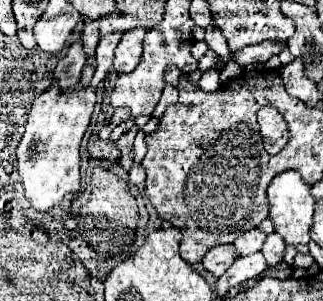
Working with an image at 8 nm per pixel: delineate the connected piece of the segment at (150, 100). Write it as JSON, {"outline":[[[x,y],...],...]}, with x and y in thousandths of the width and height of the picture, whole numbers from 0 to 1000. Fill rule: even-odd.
{"outline":[[[483,86],[471,100],[452,106],[446,126],[446,179],[440,179],[440,199],[433,213],[421,219],[415,239],[402,246],[372,246],[353,299],[347,299],[347,319],[341,319],[341,346],[347,359],[396,359],[402,385],[421,392],[421,385],[471,385],[489,332],[495,332],[495,312],[502,312],[502,292],[508,292],[508,233],[520,219],[551,219],[551,226],[582,226],[582,246],[594,246],[607,226],[613,226],[613,199],[594,193],[588,179],[588,159],[601,146],[601,126],[594,113],[570,113],[570,106],[551,106],[526,86]]]}

